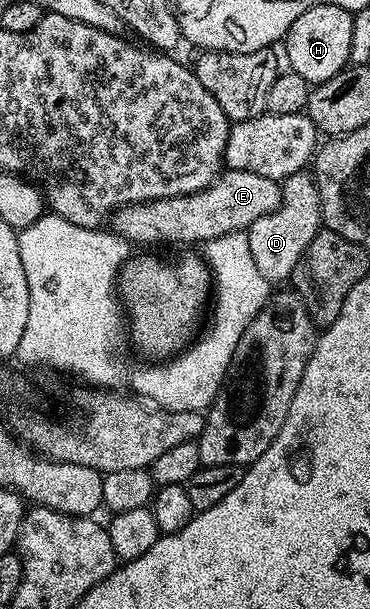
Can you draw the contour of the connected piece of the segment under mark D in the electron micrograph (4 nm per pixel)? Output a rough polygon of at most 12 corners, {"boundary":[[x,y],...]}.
{"boundary":[[310,171],[247,228],[249,254],[272,282],[287,280],[323,224]]}

